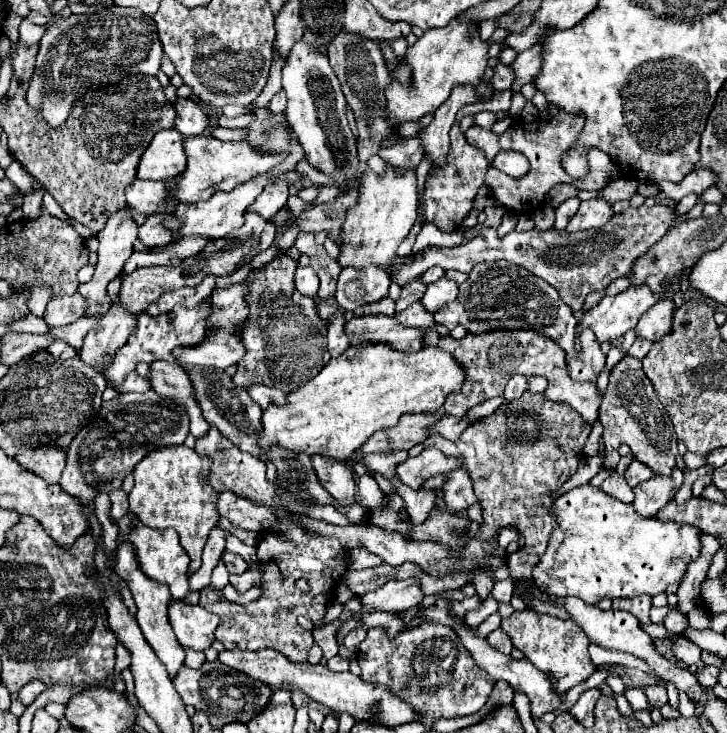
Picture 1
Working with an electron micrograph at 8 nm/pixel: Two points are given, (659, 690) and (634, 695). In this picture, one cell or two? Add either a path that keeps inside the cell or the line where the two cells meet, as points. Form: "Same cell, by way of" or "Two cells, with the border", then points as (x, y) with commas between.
Two cells, with the border (643, 689), (643, 692), (645, 693), (647, 700), (649, 701), (649, 706), (652, 707), (653, 710)

